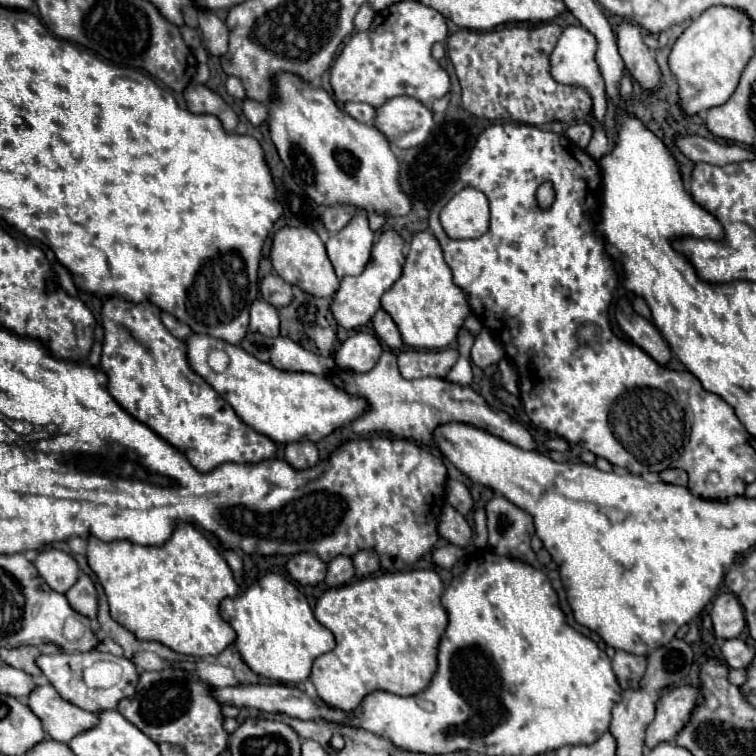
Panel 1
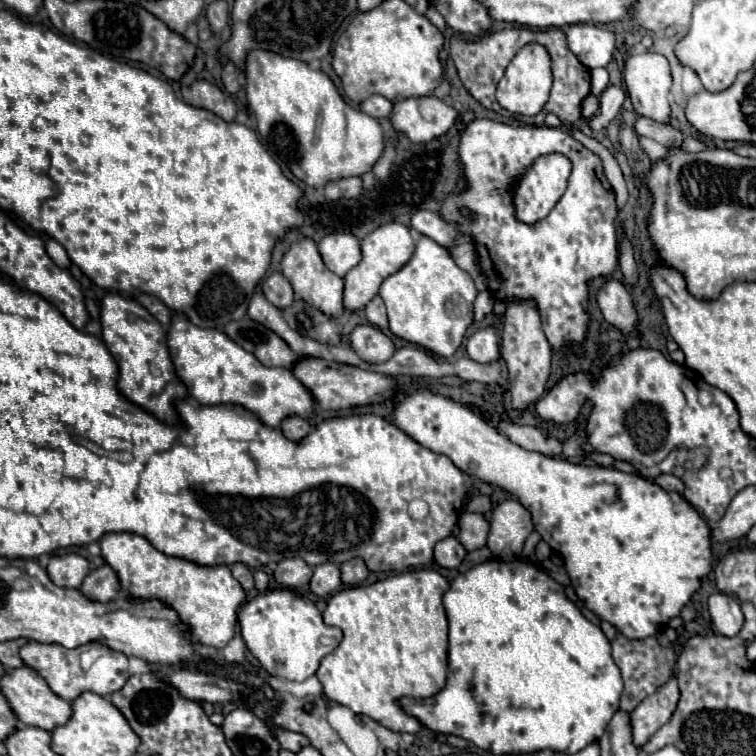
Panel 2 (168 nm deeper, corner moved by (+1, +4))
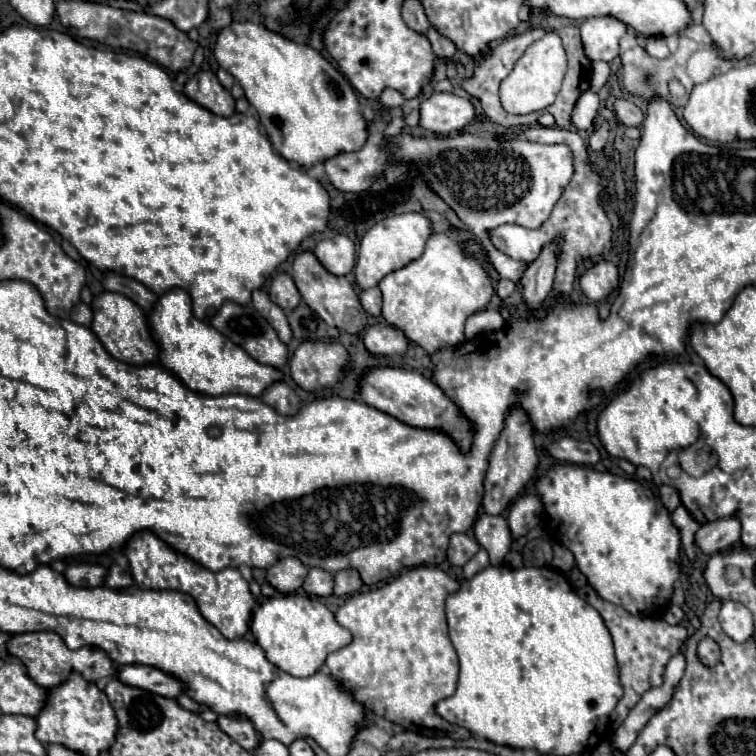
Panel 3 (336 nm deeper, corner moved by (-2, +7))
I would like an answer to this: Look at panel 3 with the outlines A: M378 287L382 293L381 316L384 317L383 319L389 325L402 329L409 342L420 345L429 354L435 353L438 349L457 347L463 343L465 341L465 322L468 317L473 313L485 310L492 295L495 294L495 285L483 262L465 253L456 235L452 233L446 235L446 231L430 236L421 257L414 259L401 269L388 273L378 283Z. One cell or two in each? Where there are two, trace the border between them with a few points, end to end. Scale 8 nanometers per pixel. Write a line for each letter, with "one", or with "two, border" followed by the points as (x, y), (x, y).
A: one

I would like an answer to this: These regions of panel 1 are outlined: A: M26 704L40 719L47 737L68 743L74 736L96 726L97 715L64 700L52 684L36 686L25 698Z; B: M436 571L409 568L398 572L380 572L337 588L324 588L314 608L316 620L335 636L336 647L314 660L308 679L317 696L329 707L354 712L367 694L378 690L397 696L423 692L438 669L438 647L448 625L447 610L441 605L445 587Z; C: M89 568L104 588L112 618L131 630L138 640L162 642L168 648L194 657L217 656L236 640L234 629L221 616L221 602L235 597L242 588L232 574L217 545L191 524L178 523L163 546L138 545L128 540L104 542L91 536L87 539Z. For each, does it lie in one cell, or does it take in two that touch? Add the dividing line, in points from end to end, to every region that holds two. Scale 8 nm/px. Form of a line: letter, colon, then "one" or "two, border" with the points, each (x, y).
A: one
B: one
C: one

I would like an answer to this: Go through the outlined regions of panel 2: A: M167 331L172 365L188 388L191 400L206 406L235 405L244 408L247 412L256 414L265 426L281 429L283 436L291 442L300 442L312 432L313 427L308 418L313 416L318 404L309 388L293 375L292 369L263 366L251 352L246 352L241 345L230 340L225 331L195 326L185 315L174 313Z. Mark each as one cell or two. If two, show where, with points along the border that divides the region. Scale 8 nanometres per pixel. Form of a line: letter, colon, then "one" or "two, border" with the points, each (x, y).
A: two, border (307, 420), (302, 416), (292, 415), (280, 424), (280, 428)

